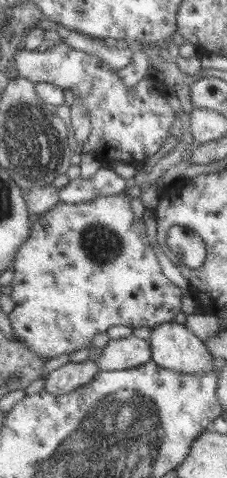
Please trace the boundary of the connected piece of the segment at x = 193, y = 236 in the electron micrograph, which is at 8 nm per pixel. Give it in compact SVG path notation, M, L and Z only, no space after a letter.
M174 225L169 229L165 243L184 265L198 269L206 262L207 247L204 240L191 229Z

